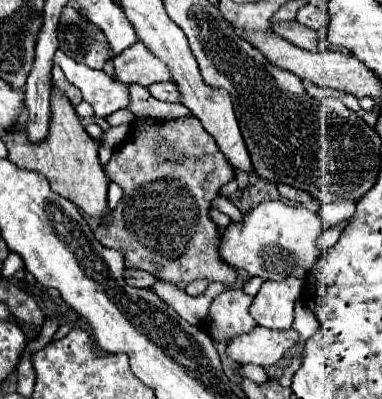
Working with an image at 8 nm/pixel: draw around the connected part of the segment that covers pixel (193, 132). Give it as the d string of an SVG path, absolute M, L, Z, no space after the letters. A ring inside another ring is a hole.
M181 117L175 121L155 121L149 131L143 135L139 131L129 131L129 145L121 145L115 149L111 161L105 165L105 175L115 181L123 189L123 199L113 209L113 223L99 225L95 235L97 239L111 249L117 249L125 257L125 265L129 269L141 269L155 275L161 281L187 285L195 279L221 281L231 285L237 279L237 271L225 265L215 253L215 241L219 237L217 225L209 219L209 207L219 189L235 177L233 165L219 151L215 139L203 129L199 119ZM153 133L167 133L169 143L173 143L179 151L183 151L183 163L165 163L165 159L157 159L153 151Z

